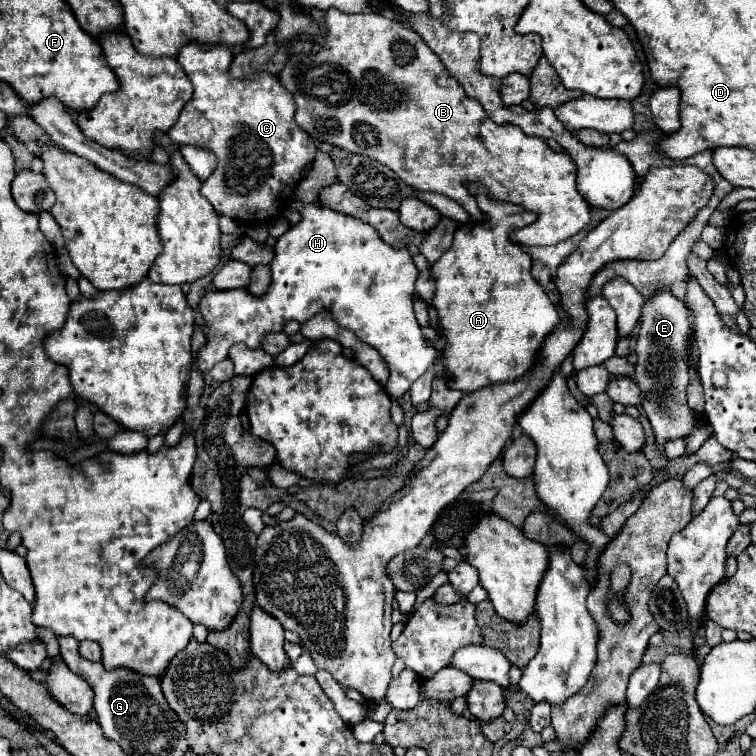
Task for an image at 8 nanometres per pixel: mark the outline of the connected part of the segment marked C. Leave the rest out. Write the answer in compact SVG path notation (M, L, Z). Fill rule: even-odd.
M188 44L180 50L178 62L194 84L194 96L180 112L180 118L172 126L168 136L176 144L200 146L216 154L218 166L210 174L210 178L202 182L202 196L208 198L216 214L228 216L238 222L258 220L258 210L264 210L266 214L276 214L276 202L282 202L282 196L296 188L296 184L302 180L300 172L310 166L316 156L316 146L312 138L294 122L296 104L292 94L284 90L278 78L272 78L270 74L258 74L250 80L232 78L228 72L230 48L226 46L200 48L198 44Z

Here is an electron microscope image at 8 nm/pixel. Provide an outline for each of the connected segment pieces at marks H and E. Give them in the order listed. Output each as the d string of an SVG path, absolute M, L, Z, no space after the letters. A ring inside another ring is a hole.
M308 204L302 210L302 220L292 226L284 236L276 242L276 256L270 264L272 268L272 284L268 292L260 298L252 296L248 290L214 290L200 298L198 312L202 314L206 322L206 334L208 344L200 350L196 358L196 366L202 372L208 372L214 364L228 358L228 348L232 344L246 344L248 348L260 348L260 340L268 332L280 332L282 326L288 320L306 322L320 310L330 310L340 326L352 330L362 342L374 346L382 360L388 364L390 380L386 382L386 392L390 398L404 396L412 382L424 374L424 370L436 360L440 354L438 350L430 348L422 336L422 330L414 318L414 282L418 278L418 270L412 262L412 256L406 248L392 248L380 236L372 226L366 222L358 222L356 218L350 218L346 214L328 210L320 204Z
M662 290L652 298L652 302L644 304L644 314L640 320L640 336L636 344L636 382L646 394L642 408L648 414L648 420L654 428L658 448L664 450L664 444L670 438L688 436L696 426L696 418L692 418L692 410L684 406L684 394L688 386L688 346L692 340L692 326L688 322L690 310L684 302Z

